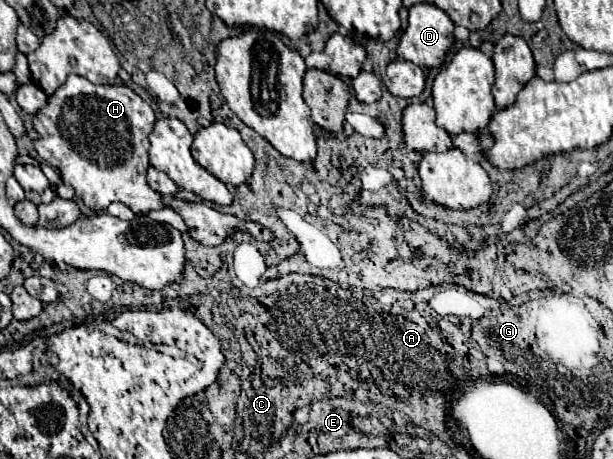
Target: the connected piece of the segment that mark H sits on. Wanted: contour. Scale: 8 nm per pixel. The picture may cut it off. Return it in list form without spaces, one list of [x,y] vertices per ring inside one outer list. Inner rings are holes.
[[[69,75],[47,101],[47,107],[33,115],[33,125],[41,139],[35,141],[35,149],[43,161],[55,167],[65,185],[75,189],[75,195],[93,211],[105,211],[113,201],[125,203],[135,215],[147,215],[149,211],[163,209],[161,195],[147,185],[149,169],[149,133],[155,123],[155,113],[147,101],[143,101],[127,85],[95,85],[79,75]],[[139,133],[139,153],[133,145],[133,135]]]

